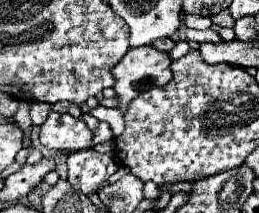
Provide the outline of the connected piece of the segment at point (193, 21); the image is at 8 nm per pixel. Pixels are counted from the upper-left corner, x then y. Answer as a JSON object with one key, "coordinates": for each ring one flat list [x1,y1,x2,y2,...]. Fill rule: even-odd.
{"coordinates":[[184,16,184,24,188,28,196,28,196,30,208,30,212,26,212,20,208,16]]}

